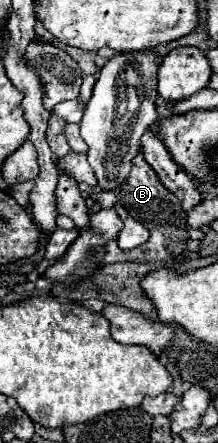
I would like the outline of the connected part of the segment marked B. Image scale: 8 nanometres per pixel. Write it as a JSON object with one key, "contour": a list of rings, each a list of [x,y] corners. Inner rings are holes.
{"contour":[[[141,153],[135,155],[131,173],[119,185],[119,189],[115,189],[115,195],[117,195],[119,203],[129,211],[129,215],[133,219],[141,221],[151,231],[151,237],[145,245],[141,245],[133,251],[123,251],[118,247],[116,240],[110,240],[109,249],[101,261],[101,266],[123,263],[123,261],[137,261],[137,263],[141,263],[141,261],[179,261],[179,257],[187,253],[187,243],[185,243],[185,241],[189,241],[189,233],[185,229],[187,213],[183,211],[181,201],[163,187],[163,183],[159,181],[159,177],[151,169],[151,165],[143,159]]]}

